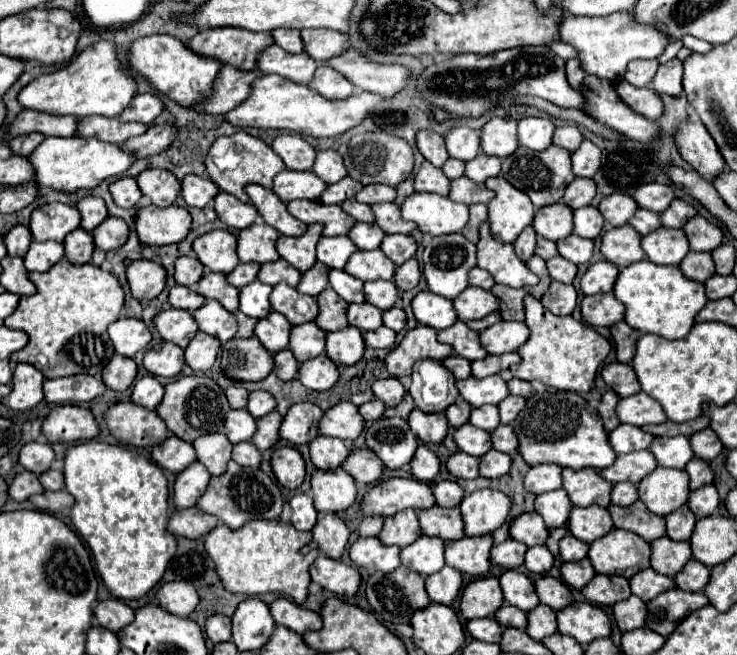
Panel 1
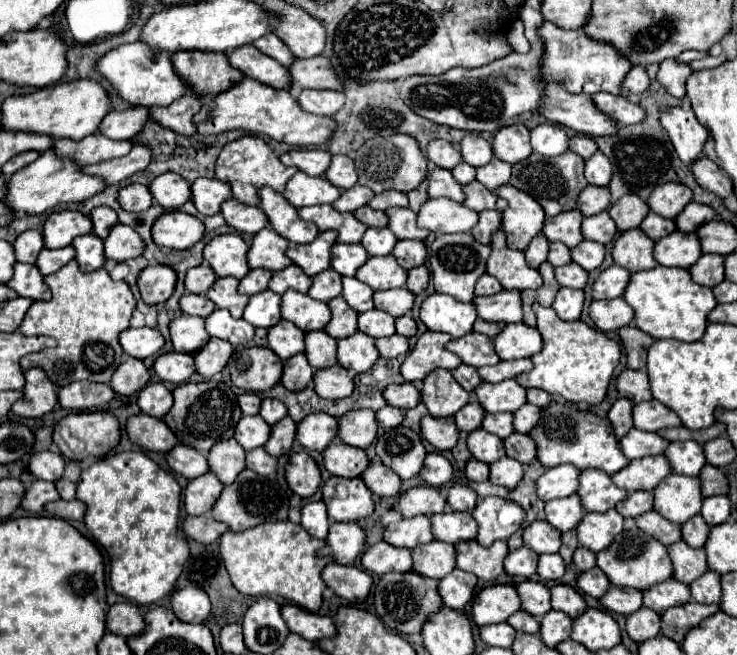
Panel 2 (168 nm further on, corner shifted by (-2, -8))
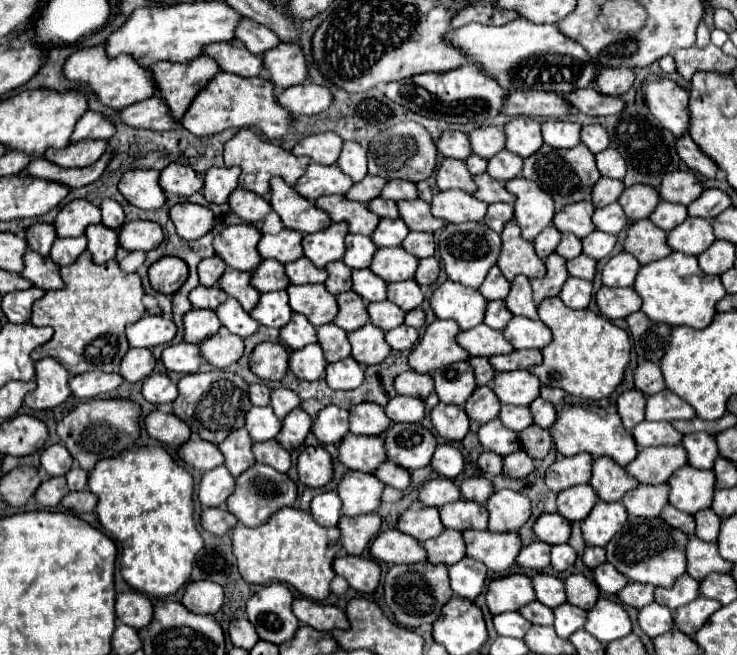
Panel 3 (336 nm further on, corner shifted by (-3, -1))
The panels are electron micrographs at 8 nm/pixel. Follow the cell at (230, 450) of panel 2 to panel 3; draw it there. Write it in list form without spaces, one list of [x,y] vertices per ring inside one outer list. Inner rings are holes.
[[[246,429],[232,431],[232,433],[218,445],[218,449],[220,449],[222,455],[224,455],[224,465],[226,465],[226,469],[230,471],[230,475],[238,477],[238,475],[242,475],[248,467],[252,467],[252,465],[256,463],[250,447],[252,447],[252,439],[250,439],[250,435],[248,435]]]

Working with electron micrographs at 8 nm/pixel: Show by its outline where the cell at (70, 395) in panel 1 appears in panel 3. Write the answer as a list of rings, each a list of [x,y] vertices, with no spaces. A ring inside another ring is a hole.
[[[82,373],[76,377],[70,377],[70,389],[72,395],[78,399],[92,399],[100,393],[114,391],[124,379],[118,373]]]

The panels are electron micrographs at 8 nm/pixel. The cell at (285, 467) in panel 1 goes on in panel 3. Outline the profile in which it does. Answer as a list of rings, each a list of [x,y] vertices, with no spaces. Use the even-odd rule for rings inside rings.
[[[306,447],[298,457],[298,477],[306,487],[324,487],[332,479],[332,459],[324,447]]]

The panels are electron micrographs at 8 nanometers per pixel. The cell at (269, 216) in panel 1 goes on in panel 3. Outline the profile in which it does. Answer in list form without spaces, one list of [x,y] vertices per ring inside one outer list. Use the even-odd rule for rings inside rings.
[[[274,177],[270,181],[270,193],[270,205],[280,215],[284,227],[302,233],[316,233],[324,231],[330,225],[330,219],[324,211],[300,197],[282,179]]]

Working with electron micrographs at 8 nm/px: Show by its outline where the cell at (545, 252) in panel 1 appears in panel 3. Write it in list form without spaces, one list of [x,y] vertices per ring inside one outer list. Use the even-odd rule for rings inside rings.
[[[562,233],[562,241],[560,241],[560,245],[556,247],[556,253],[562,255],[564,259],[578,257],[578,255],[582,253],[582,243],[580,243],[580,239],[576,239],[574,235]]]

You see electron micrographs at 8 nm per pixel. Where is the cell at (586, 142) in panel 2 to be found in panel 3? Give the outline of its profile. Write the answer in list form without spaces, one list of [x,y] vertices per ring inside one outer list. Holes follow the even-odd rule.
[[[588,125],[588,127],[582,127],[582,133],[580,133],[580,139],[582,143],[592,151],[592,153],[600,153],[602,149],[608,147],[610,139],[608,139],[608,133],[602,125]]]

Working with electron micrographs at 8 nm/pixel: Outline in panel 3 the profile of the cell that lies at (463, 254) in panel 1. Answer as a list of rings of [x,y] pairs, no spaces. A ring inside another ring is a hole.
[[[484,223],[446,225],[438,239],[438,253],[440,253],[440,261],[450,281],[478,289],[488,269],[496,263],[496,257],[500,253],[500,235],[494,233],[490,227],[486,227]]]

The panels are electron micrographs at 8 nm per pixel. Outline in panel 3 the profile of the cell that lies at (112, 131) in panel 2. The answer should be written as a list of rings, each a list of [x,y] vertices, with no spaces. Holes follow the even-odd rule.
[[[86,111],[82,115],[82,119],[76,123],[72,141],[80,141],[84,137],[92,137],[92,139],[110,139],[116,133],[116,125],[104,117],[102,113],[96,111]]]

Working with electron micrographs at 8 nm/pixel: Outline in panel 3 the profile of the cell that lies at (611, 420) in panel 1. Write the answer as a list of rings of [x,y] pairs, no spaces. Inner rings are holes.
[[[636,389],[624,391],[618,397],[618,415],[622,417],[626,431],[632,431],[632,427],[644,421],[644,405],[646,405],[646,395]]]

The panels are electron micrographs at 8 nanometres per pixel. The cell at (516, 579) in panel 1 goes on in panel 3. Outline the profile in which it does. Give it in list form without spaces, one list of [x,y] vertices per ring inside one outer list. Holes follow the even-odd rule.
[[[536,573],[532,577],[532,587],[534,587],[536,599],[546,607],[558,607],[566,601],[564,583],[558,577],[552,577],[546,573]]]

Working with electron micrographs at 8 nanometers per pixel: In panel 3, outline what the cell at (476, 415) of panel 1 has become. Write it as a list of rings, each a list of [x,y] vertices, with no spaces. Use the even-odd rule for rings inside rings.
[[[502,405],[498,419],[502,421],[504,427],[510,431],[522,431],[532,425],[530,409],[528,407],[514,407],[514,405]]]

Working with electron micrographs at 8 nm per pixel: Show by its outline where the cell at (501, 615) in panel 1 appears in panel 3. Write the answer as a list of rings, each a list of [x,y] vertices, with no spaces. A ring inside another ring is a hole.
[[[532,601],[532,603],[524,605],[524,607],[520,607],[518,613],[524,619],[528,619],[530,623],[534,623],[534,625],[552,625],[552,621],[554,621],[552,609],[542,605],[542,603],[538,603],[538,601]]]

